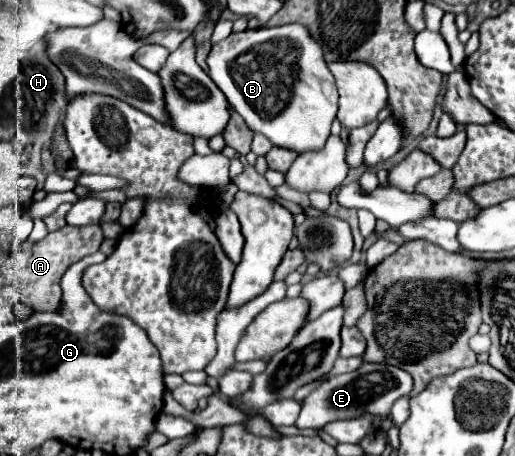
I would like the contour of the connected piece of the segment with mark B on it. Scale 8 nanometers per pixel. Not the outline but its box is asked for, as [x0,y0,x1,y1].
[206,23,338,153]

